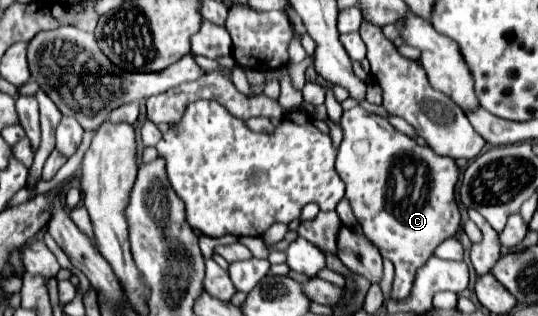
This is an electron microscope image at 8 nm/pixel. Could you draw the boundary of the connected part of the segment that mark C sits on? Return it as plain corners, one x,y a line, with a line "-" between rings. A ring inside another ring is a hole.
354,106
342,114
344,140
336,158
336,170
346,184
346,196
358,218
362,232
380,248
384,258
390,258
396,276
392,284
392,298
404,298
412,290
416,270
434,254
434,248
446,238
454,236
460,226
458,202
454,198
454,186
458,180
458,166
452,158
436,156
428,146
420,146
414,138
398,132
390,122
378,114
368,114
364,108

